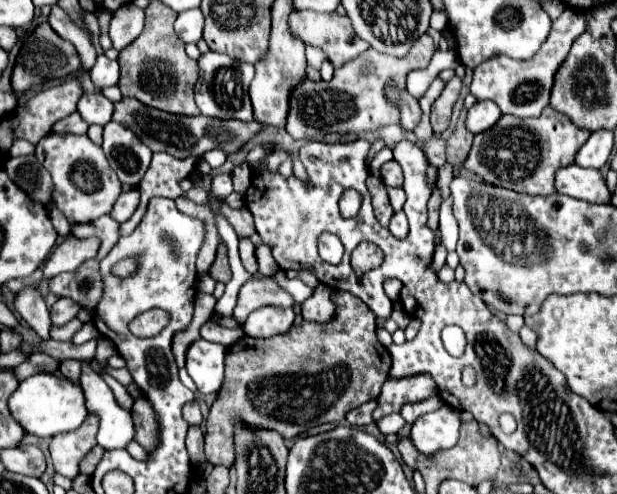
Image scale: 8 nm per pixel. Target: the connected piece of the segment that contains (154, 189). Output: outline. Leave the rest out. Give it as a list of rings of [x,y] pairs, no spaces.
[[[154,153],[152,157],[152,165],[148,167],[146,175],[142,177],[140,185],[138,185],[138,191],[140,191],[140,205],[136,209],[136,213],[120,225],[120,237],[124,235],[130,235],[144,211],[146,211],[146,205],[152,197],[182,197],[185,192],[180,187],[180,182],[186,177],[190,177],[194,173],[198,165],[198,157],[186,157],[186,159],[176,159],[176,157],[170,157],[166,153]]]

